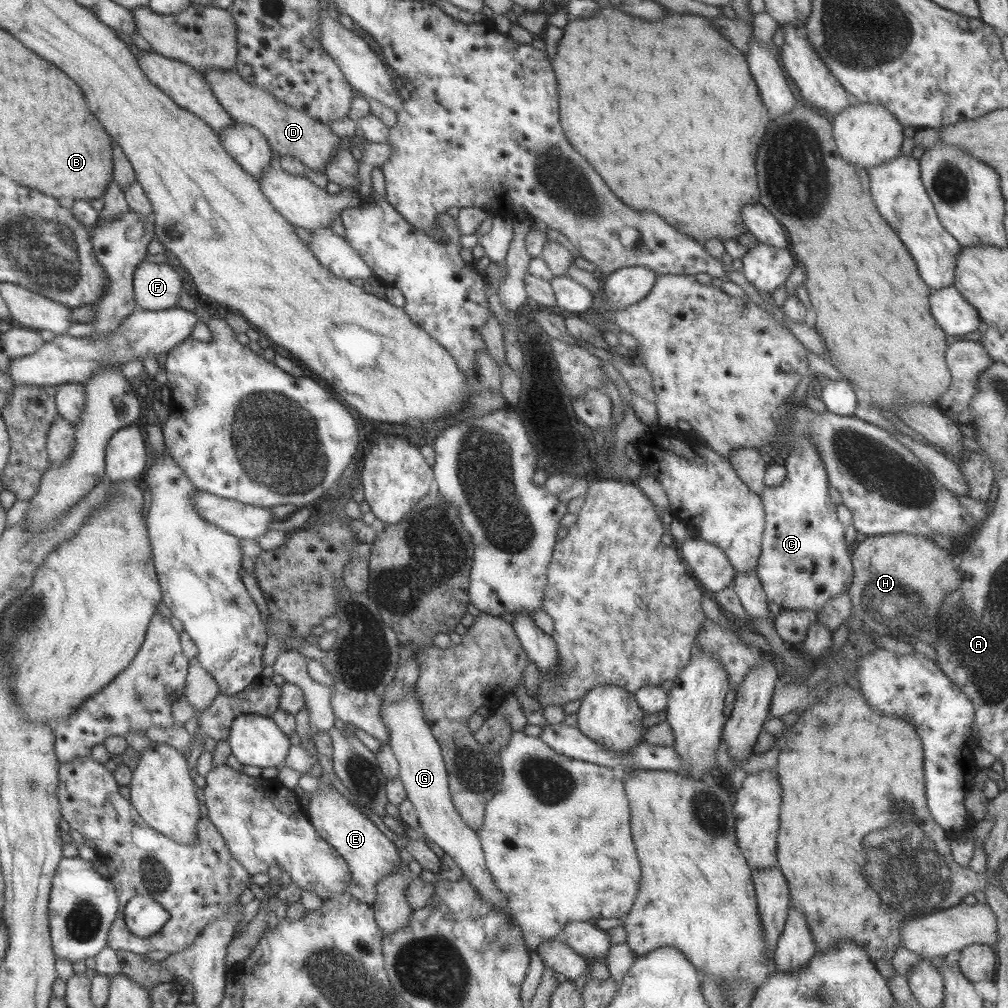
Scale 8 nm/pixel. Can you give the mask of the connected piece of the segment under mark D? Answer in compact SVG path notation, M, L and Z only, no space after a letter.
M208 70L203 72L205 80L225 112L234 122L256 128L269 143L271 150L280 156L292 156L300 160L309 170L323 173L325 165L338 151L339 137L325 125L313 120L303 111L276 101L266 90L255 88L241 80L234 70Z

